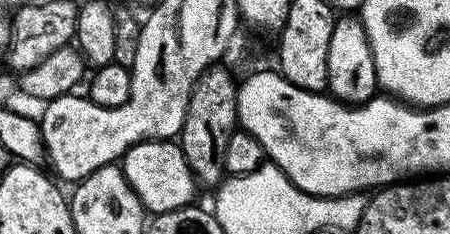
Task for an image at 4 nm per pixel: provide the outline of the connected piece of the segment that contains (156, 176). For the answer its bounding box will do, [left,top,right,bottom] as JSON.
[120,139,196,215]

